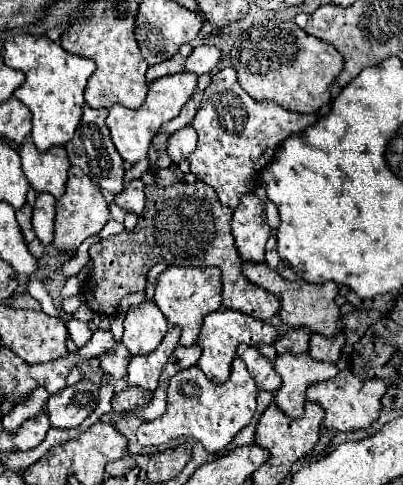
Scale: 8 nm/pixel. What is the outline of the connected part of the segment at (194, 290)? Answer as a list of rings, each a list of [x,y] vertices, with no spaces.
[[[168,266],[156,284],[154,302],[170,324],[180,326],[180,330],[182,330],[180,344],[192,346],[198,340],[198,332],[202,328],[204,316],[210,312],[216,312],[222,306],[220,292],[222,292],[222,282],[220,282],[220,270],[218,268],[212,268],[212,266],[208,266],[208,268]]]

